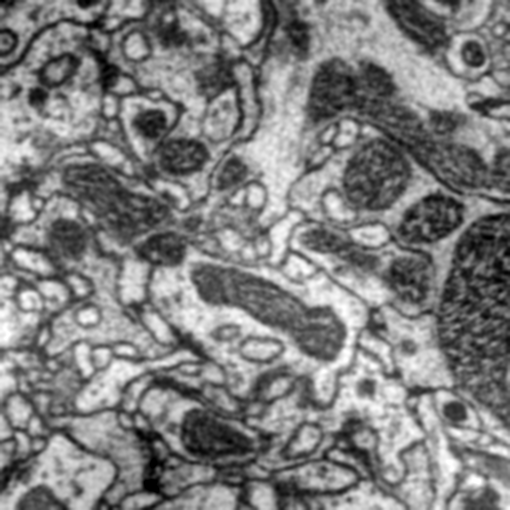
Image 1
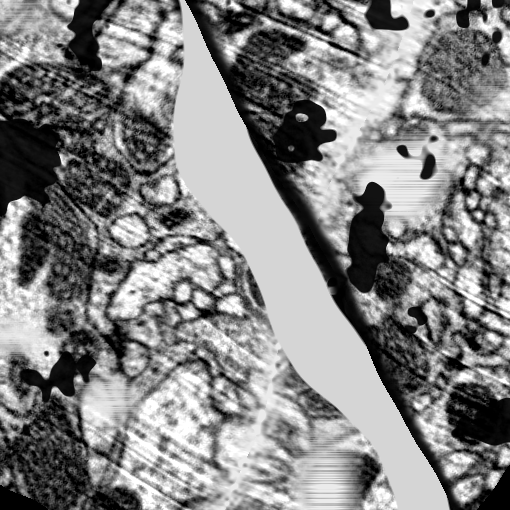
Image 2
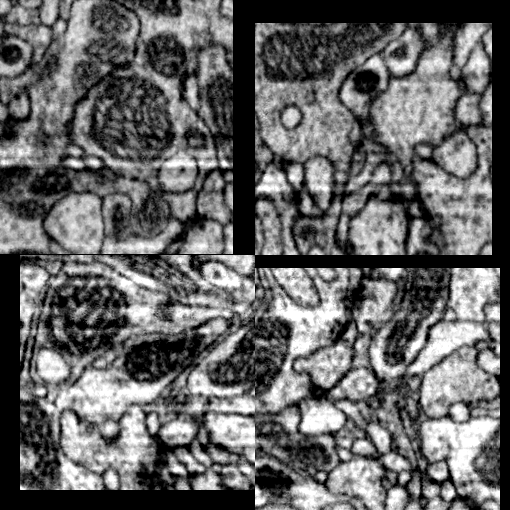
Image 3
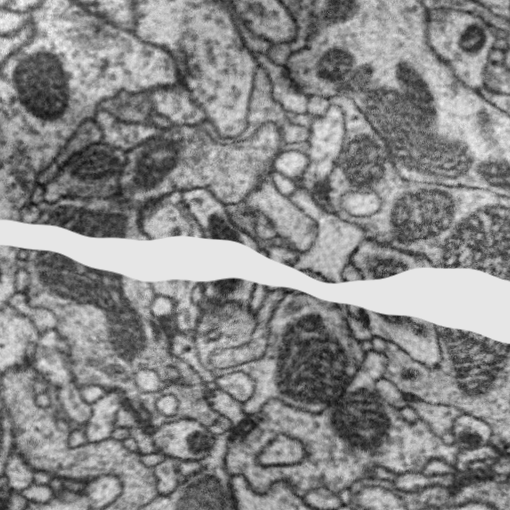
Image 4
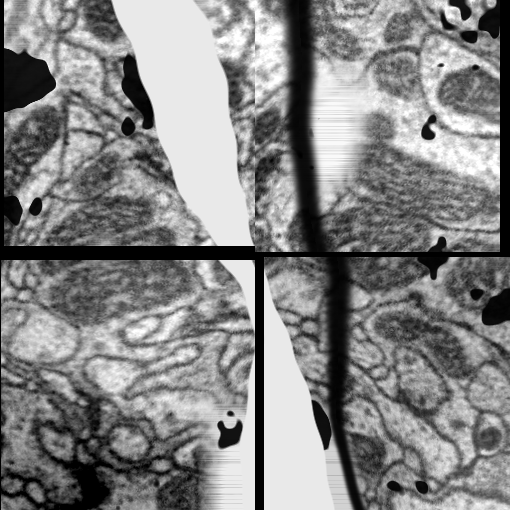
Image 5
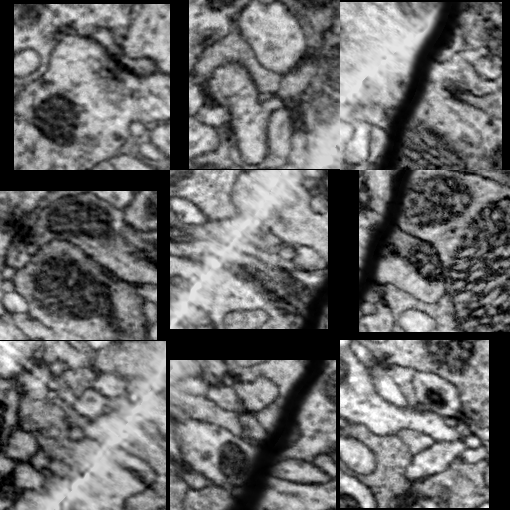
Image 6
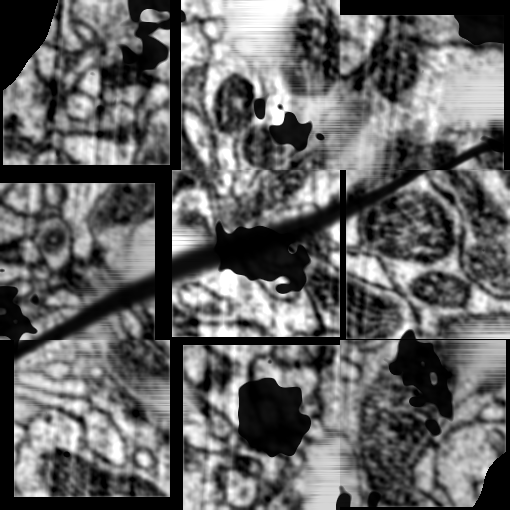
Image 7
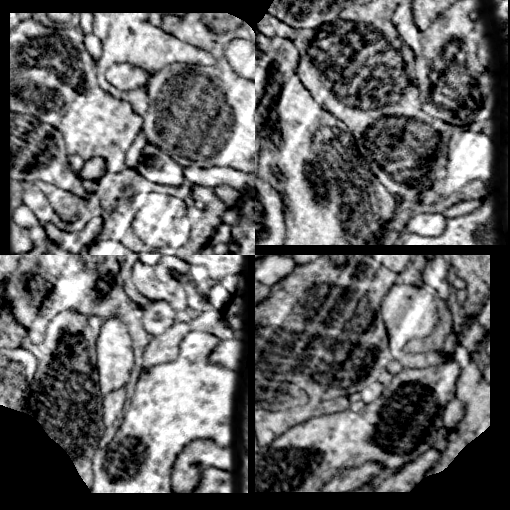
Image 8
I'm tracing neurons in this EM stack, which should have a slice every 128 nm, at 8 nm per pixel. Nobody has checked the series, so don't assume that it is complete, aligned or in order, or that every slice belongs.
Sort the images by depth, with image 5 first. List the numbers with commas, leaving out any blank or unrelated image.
5, 8, 2, 4, 6, 1, 7, 3

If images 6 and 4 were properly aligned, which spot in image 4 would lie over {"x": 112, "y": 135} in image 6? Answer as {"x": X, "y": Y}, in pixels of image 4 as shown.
{"x": 94, "y": 94}

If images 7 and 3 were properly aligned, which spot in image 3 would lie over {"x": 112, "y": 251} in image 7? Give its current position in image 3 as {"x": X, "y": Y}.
{"x": 286, "y": 405}

